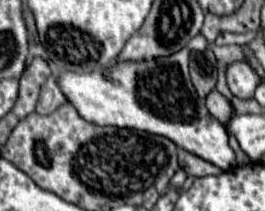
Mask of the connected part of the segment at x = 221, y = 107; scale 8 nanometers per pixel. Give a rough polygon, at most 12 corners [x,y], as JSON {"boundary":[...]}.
{"boundary":[[218,91],[206,95],[206,107],[222,125],[232,115],[232,105]]}

